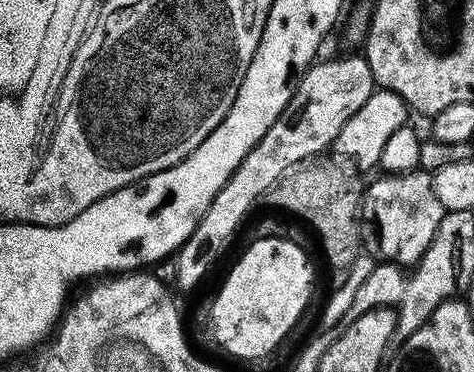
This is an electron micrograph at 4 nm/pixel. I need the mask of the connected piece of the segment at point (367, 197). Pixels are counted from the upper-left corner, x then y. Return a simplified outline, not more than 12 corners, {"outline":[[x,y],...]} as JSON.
{"outline":[[431,172],[382,173],[362,193],[375,260],[413,269],[447,211]]}

